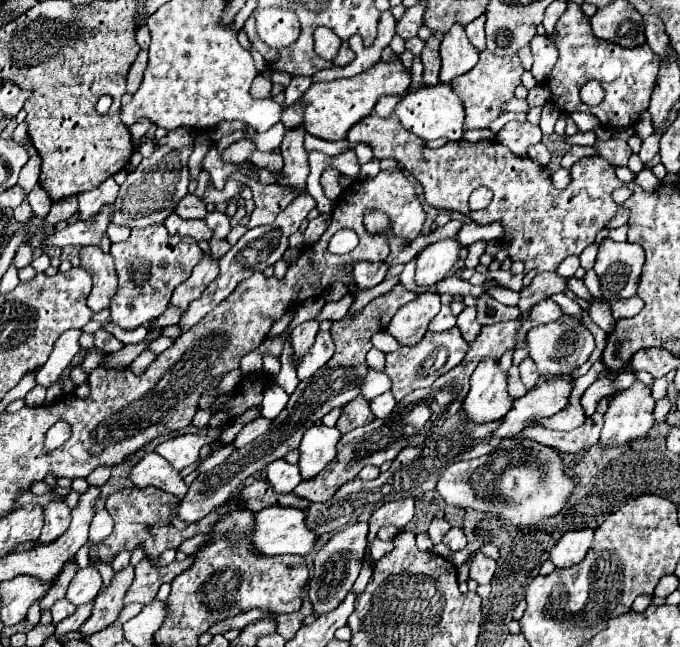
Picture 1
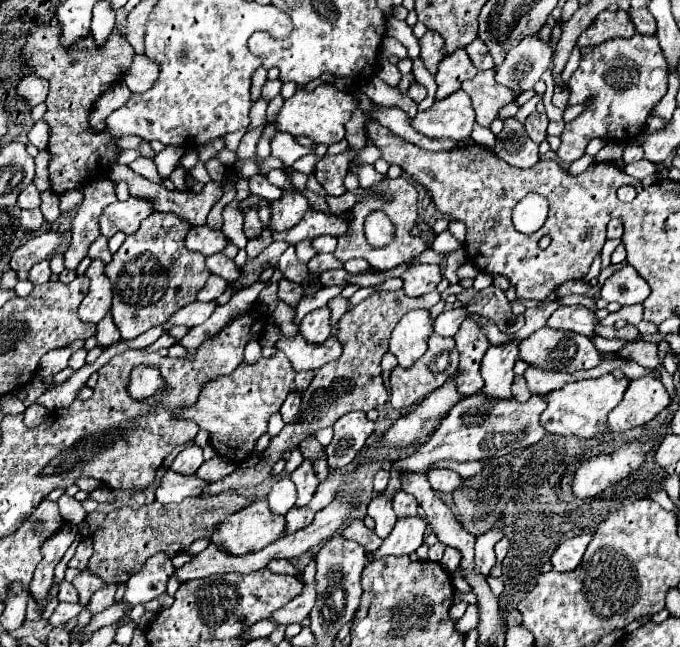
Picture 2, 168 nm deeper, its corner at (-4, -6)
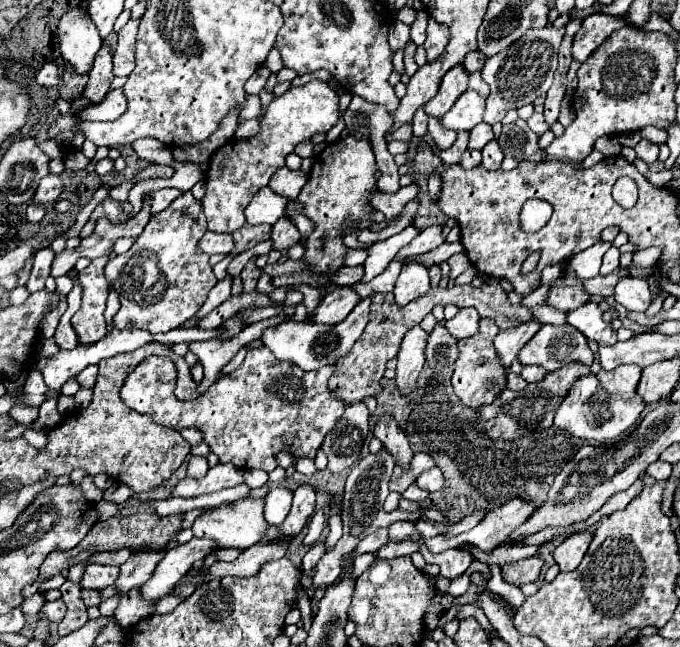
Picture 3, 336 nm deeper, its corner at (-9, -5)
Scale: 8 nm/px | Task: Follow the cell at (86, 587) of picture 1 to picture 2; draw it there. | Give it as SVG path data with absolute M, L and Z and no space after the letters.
M81 571L81 573L73 579L73 585L75 585L77 591L79 591L81 603L87 603L87 601L93 597L93 593L95 593L97 589L101 589L105 583L103 583L99 577L93 577L93 573Z

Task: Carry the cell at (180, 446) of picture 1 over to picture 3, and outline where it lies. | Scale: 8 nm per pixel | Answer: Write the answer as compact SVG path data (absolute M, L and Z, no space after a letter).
M190 456L188 460L188 476L190 478L202 478L208 472L208 462L202 456Z

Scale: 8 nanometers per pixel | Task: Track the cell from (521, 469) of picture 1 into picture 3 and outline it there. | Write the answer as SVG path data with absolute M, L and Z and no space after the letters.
M432 468L432 470L426 470L422 472L418 478L416 478L416 484L422 488L422 490L428 490L428 492L434 492L434 490L440 490L444 486L444 474L442 470Z

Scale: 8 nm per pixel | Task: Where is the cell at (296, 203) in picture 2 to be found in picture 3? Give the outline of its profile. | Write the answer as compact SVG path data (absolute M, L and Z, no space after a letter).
M282 216L274 222L272 242L274 242L274 248L280 248L280 250L288 250L290 246L300 242L300 232L288 216Z

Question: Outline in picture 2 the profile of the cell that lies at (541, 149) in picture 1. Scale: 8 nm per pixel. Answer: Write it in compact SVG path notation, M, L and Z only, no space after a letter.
M515 117L505 121L493 151L513 167L533 167L539 161L539 145L527 137L523 125Z

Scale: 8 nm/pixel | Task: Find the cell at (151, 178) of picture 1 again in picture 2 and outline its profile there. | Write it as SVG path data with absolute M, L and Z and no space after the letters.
M131 197L127 201L115 201L113 205L107 205L101 213L101 235L113 237L117 231L123 231L127 235L135 233L141 225L141 221L151 215L151 203L139 197Z

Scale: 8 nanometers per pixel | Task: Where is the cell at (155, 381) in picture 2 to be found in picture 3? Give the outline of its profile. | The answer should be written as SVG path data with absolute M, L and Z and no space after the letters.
M264 346L250 348L246 360L234 372L220 376L196 400L184 402L174 396L176 372L172 372L172 360L166 356L150 356L128 374L120 396L128 408L148 414L162 426L202 430L204 442L220 462L232 462L242 470L260 468L272 472L278 466L274 454L286 444L296 458L314 458L324 436L340 420L346 406L328 392L326 382L332 372L334 366L306 372L296 364L274 358Z

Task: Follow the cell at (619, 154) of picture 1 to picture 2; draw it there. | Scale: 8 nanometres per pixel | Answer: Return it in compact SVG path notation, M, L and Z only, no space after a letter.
M627 143L625 145L625 151L623 151L623 161L625 163L635 163L635 161L641 161L645 155L643 155L643 149L635 143Z

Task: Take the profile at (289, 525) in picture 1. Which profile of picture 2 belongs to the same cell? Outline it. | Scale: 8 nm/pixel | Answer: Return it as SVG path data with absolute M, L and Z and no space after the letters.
M261 499L261 501L249 503L249 507L243 507L237 513L225 517L221 521L221 525L215 527L215 533L211 533L209 541L229 555L243 555L243 553L251 553L251 551L261 551L263 547L267 547L269 543L279 539L283 529L285 529L285 517L271 513L267 499Z

